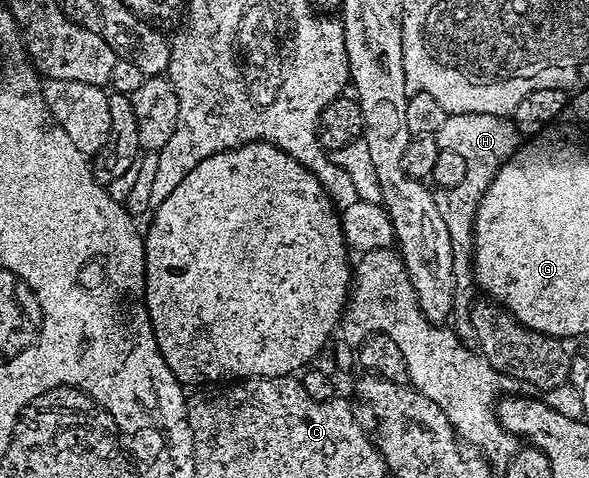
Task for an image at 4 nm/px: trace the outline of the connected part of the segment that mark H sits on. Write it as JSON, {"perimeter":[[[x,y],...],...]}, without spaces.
{"perimeter":[[[453,113],[447,116],[445,123],[434,133],[440,149],[453,151],[465,159],[465,179],[457,186],[446,190],[447,201],[439,201],[441,216],[445,219],[446,230],[455,243],[475,240],[475,216],[477,207],[497,171],[519,149],[521,134],[510,116],[485,115],[484,113]]]}

